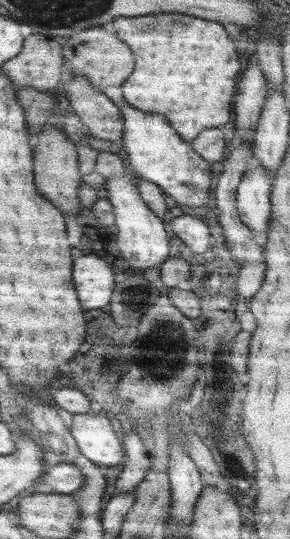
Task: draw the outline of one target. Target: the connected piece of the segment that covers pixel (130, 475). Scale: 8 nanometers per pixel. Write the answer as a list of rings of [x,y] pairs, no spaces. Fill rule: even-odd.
[[[125,431],[121,437],[121,445],[123,445],[125,457],[123,457],[123,469],[119,471],[117,487],[121,487],[123,493],[129,493],[143,481],[151,461],[143,445],[143,439],[139,439],[139,433]]]

